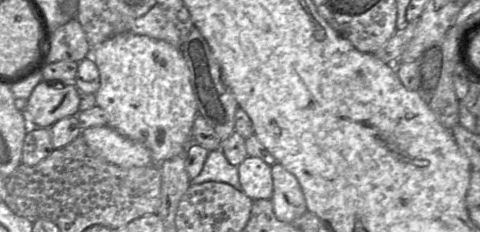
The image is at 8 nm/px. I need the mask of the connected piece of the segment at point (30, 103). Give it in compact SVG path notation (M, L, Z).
M42 80L27 99L25 113L30 126L50 128L57 121L77 116L81 93L75 82L47 82Z

